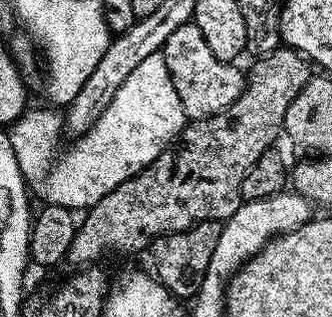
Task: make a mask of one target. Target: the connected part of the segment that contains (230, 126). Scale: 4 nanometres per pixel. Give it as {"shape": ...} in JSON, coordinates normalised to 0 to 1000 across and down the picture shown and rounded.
{"shape":[[[852,142],[762,199],[735,290],[687,341],[617,375],[575,379],[542,416],[536,457],[491,476],[461,514],[262,656],[265,681],[238,694],[223,760],[211,760],[208,833],[265,836],[253,830],[307,814],[313,792],[437,789],[488,738],[557,729],[623,691],[672,697],[723,656],[729,571],[741,571],[753,521],[789,483],[822,473],[819,448],[846,435],[873,319],[946,233],[919,177]]]}

